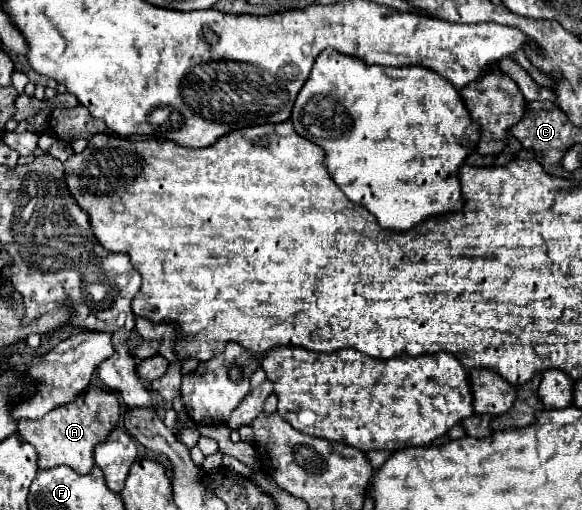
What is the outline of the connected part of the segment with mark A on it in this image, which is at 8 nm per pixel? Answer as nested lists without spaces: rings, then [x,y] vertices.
[[[89,386],[87,392],[77,396],[77,400],[73,400],[65,406],[53,408],[41,420],[21,418],[19,426],[17,426],[17,434],[25,442],[35,446],[35,450],[39,454],[39,468],[47,470],[47,468],[65,464],[65,466],[71,466],[79,474],[87,474],[95,464],[93,462],[95,444],[101,444],[107,440],[109,432],[117,426],[119,416],[121,416],[119,398],[115,394],[103,392],[101,388]]]

